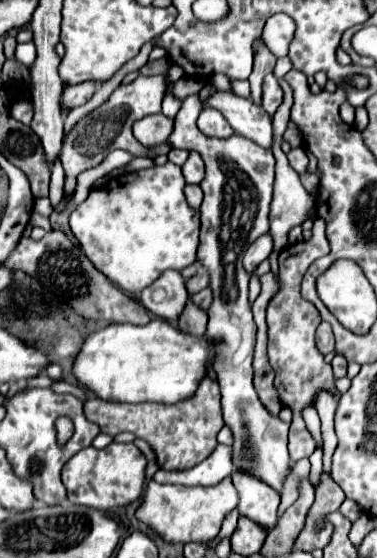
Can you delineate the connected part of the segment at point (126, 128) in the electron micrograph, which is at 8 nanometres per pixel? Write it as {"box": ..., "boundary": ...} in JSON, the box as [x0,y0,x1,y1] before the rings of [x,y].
{"box":[61,75,171,201],"boundary":[[[139,75],[129,85],[121,83],[103,105],[99,105],[95,111],[91,111],[87,117],[83,117],[65,135],[63,149],[61,149],[61,165],[65,169],[65,187],[63,187],[65,201],[71,201],[71,197],[73,197],[73,191],[77,185],[77,175],[103,163],[103,159],[115,149],[123,149],[135,157],[149,157],[149,159],[153,159],[157,155],[167,155],[171,151],[169,143],[161,143],[157,147],[143,147],[141,143],[137,143],[137,139],[133,137],[133,131],[131,131],[135,121],[143,119],[145,115],[161,113],[161,101],[165,97],[165,89],[167,89],[167,79],[163,79],[161,75],[155,75],[155,77]]]}

